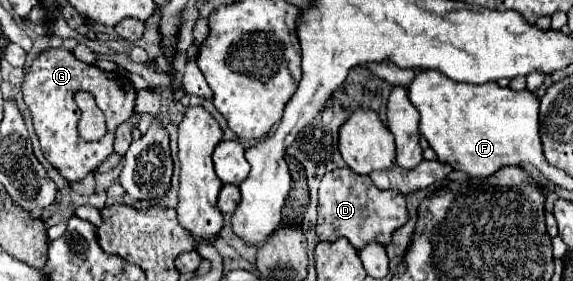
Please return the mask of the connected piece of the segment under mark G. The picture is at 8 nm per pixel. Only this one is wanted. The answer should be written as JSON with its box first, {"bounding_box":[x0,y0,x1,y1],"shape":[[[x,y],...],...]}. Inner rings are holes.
{"bounding_box":[21,49,135,181],"shape":[[[67,49],[43,51],[33,61],[29,73],[25,73],[21,89],[23,89],[25,103],[33,115],[33,125],[43,155],[67,181],[79,181],[85,175],[89,175],[93,169],[97,169],[113,153],[115,129],[135,113],[135,87],[125,73],[117,73],[117,71],[109,73],[95,65],[81,63]],[[77,91],[89,91],[95,97],[97,107],[105,113],[107,117],[105,137],[97,141],[85,141],[79,135],[77,125],[81,119],[81,109],[73,101],[73,95]]]}

